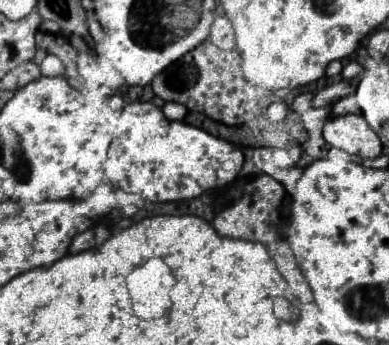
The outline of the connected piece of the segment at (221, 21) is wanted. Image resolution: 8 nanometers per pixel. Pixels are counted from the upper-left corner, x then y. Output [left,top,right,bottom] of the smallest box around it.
[210,16,234,50]

